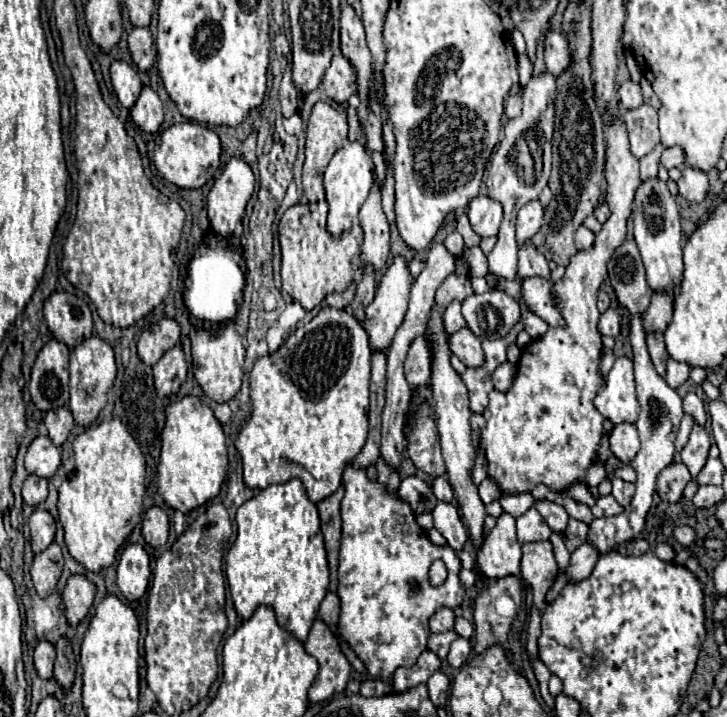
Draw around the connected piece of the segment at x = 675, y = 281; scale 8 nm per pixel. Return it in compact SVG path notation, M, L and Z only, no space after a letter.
M644 180L634 196L634 238L646 266L646 278L652 290L676 290L682 276L682 230L680 212L668 184L662 180Z

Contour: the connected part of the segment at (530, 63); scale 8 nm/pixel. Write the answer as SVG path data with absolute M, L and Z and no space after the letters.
M526 52L524 54L518 54L518 72L520 72L520 84L522 86L530 80L532 70L534 70L534 60Z

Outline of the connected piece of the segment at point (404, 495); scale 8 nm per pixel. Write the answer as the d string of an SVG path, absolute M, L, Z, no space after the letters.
M406 476L398 488L398 494L402 500L410 502L416 514L432 512L432 508L436 508L438 504L438 500L432 494L432 488L418 476Z

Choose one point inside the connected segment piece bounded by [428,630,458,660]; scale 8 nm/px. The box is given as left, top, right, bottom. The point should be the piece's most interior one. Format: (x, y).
(439, 643)

